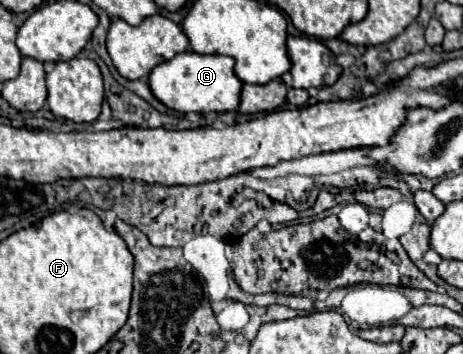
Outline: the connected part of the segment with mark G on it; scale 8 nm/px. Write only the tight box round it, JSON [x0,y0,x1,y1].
[148,51,242,113]

